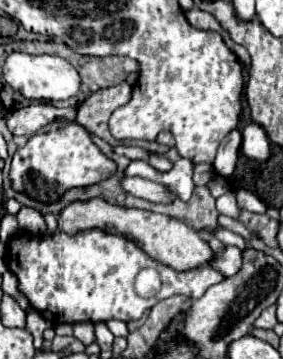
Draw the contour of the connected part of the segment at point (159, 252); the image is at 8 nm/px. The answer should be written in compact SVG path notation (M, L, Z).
M94 198L90 202L74 202L68 208L64 208L58 216L58 228L70 236L84 232L84 230L92 230L92 228L100 228L106 234L122 234L124 238L132 240L140 250L144 250L150 258L158 260L164 266L170 266L176 272L186 272L186 270L208 266L212 258L216 256L212 248L208 246L208 242L202 240L202 236L186 222L164 216L164 214L138 210L138 208L114 206L114 204L104 202L102 198Z

